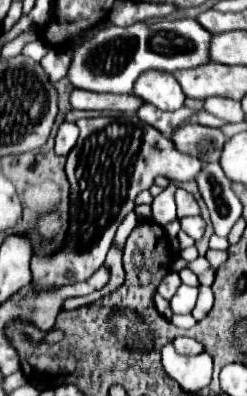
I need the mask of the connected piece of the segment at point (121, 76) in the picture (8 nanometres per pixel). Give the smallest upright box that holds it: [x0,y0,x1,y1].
[68,19,210,93]

